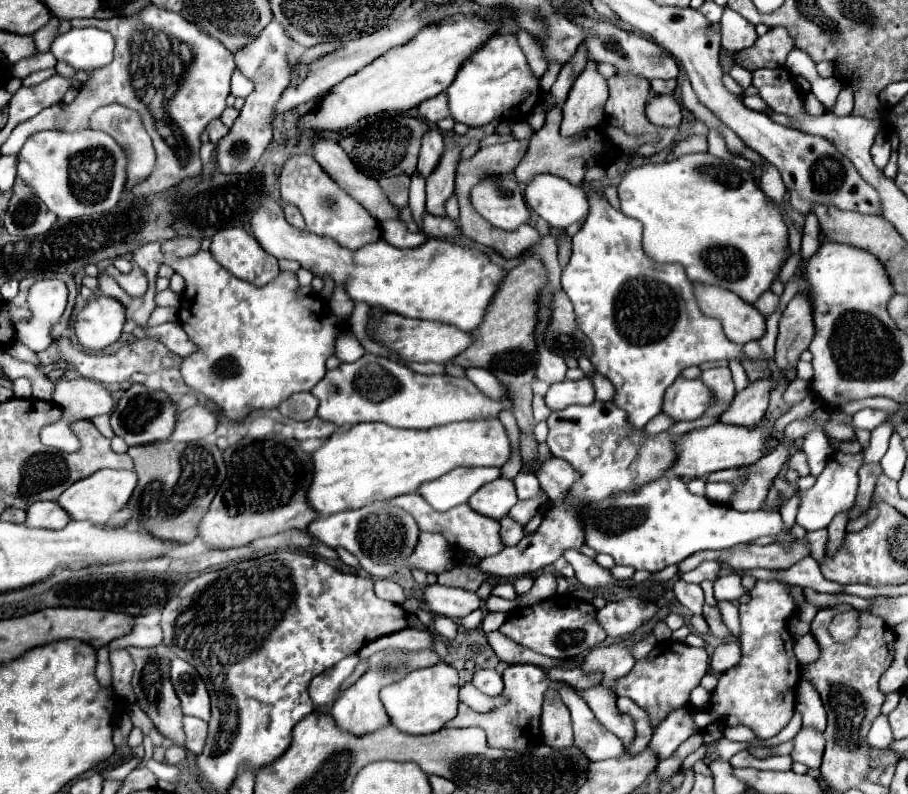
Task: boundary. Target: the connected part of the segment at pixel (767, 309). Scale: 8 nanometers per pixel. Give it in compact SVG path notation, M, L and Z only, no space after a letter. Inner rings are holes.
M767 290L767 292L763 294L763 298L759 298L753 306L755 306L763 316L769 316L769 314L777 308L777 302L779 302L779 296L775 296L773 292Z

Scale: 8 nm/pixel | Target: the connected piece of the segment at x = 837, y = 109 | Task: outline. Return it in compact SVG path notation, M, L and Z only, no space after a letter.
M843 88L843 90L839 92L839 96L837 96L837 102L835 102L835 106L831 108L831 112L837 114L837 116L847 116L847 114L851 114L851 112L853 112L853 90Z

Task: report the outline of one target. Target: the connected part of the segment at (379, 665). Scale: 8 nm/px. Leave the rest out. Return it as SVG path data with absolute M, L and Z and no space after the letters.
M387 650L387 652L379 652L375 656L369 658L369 672L363 674L351 688L347 688L333 704L331 708L331 716L337 724L337 728L341 728L343 732L349 732L353 736L363 736L369 732L375 732L377 728L383 728L389 724L389 716L379 700L379 690L387 684L393 684L397 680L401 680L405 674L409 674L411 670L417 668L427 668L427 666L435 666L439 662L437 652L433 650L423 650L423 652L401 652L401 650Z

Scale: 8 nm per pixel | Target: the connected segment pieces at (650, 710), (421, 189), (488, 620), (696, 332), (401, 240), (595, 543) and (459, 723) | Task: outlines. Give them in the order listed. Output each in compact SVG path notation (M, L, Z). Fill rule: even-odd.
M659 642L647 658L637 660L633 670L627 676L617 680L615 694L627 696L637 706L641 706L651 718L651 728L657 728L657 724L673 708L685 706L689 702L689 692L695 686L699 686L699 682L707 674L707 670L709 670L709 658L707 658L705 648L693 648L693 646L679 642L679 652L675 652L671 642Z
M415 172L411 176L411 196L409 196L409 208L413 214L413 220L417 222L419 230L423 230L423 214L425 214L425 180Z
M491 612L491 614L487 614L485 618L483 618L483 624L481 624L481 630L483 632L489 632L489 630L497 630L503 622L507 620L507 614L503 614L503 612Z
M583 182L581 188L587 192L589 211L583 226L572 238L571 260L563 270L561 286L575 306L577 326L591 340L591 364L615 386L611 402L627 412L627 420L633 428L641 430L661 412L665 388L673 384L683 368L699 366L707 360L741 360L743 346L733 344L723 334L719 320L709 318L699 310L693 284L687 276L683 278L681 264L655 264L645 256L641 248L641 224L635 218L629 218L621 210L613 208L591 184Z
M387 220L381 224L383 240L387 240L395 248L419 248L427 242L423 232L409 232L401 220Z
M665 474L657 478L655 482L647 482L643 484L643 488L637 488L635 492L617 492L615 496L609 496L607 500L601 500L595 504L583 504L583 508L579 508L579 518L583 524L587 546L591 546L595 552L613 556L615 564L633 566L635 570L647 570L647 572L657 572L671 564L679 564L687 556L701 552L701 550L723 550L735 544L751 542L759 536L771 536L775 538L775 544L797 542L791 536L791 530L783 524L779 512L775 510L737 512L731 506L725 508L719 504L711 504L707 498L691 494L687 490L687 484L681 478L671 476L671 474Z
M509 666L503 672L503 682L505 682L505 690L503 690L503 698L507 700L505 704L489 710L489 712L475 712L471 710L467 704L459 702L459 712L453 720L449 720L445 726L447 728L469 728L469 726L477 726L483 728L487 732L487 744L491 744L493 748L507 748L513 752L529 752L541 736L541 704L543 704L543 694L549 688L559 690L563 684L561 682L553 682L547 678L547 672L541 670L539 666Z

